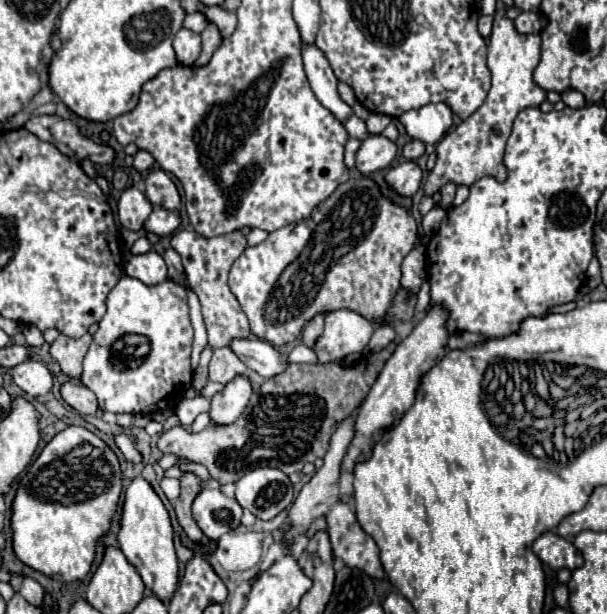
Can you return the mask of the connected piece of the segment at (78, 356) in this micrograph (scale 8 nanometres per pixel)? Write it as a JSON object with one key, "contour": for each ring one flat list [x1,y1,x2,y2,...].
{"contour":[[60,334,52,344,50,344,50,356,60,364,62,372,70,378,80,378,82,376,82,360,84,354,88,352,88,346,92,342,90,334,84,334,82,338,68,338]]}

